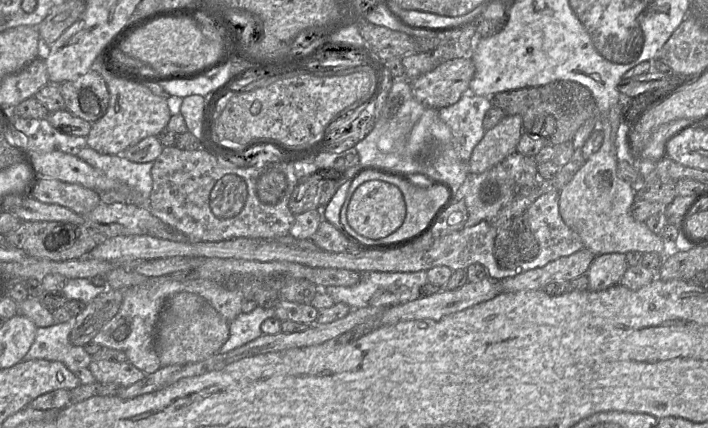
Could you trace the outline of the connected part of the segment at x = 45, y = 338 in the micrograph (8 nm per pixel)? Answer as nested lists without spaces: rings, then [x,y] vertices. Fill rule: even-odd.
[[[76,316],[68,322],[51,327],[37,328],[36,338],[24,361],[48,360],[63,363],[72,373],[88,368],[93,361],[83,346],[70,342],[70,333],[76,323]]]

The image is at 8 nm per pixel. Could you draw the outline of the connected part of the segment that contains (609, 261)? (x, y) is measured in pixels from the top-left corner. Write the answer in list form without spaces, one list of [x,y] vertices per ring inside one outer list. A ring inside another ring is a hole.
[[[626,254],[597,255],[587,272],[589,290],[598,292],[620,284],[628,267]]]

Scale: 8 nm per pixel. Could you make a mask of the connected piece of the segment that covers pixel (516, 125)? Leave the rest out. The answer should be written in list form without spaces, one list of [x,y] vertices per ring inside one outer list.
[[[505,115],[496,126],[485,132],[473,149],[469,159],[469,172],[483,173],[515,153],[522,133],[522,117]]]

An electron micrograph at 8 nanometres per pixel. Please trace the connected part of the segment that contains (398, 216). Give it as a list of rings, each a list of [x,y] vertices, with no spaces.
[[[380,180],[361,184],[351,197],[347,209],[347,221],[360,236],[382,239],[395,232],[404,222],[406,205],[402,192],[395,186]]]

